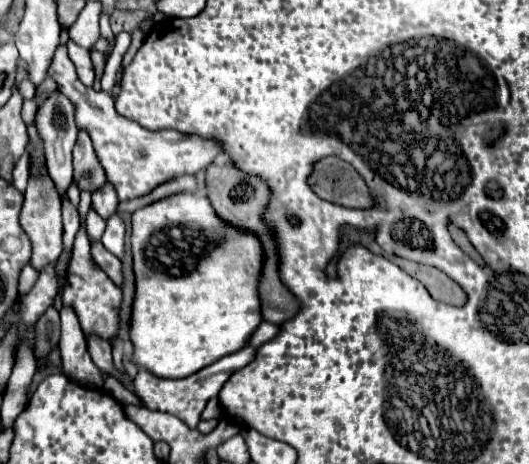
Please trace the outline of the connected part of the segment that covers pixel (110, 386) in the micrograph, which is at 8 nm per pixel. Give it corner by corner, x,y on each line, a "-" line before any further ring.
108,374
105,378
104,389
123,405
133,404
140,406
141,404
140,399
125,389
125,387
112,375

